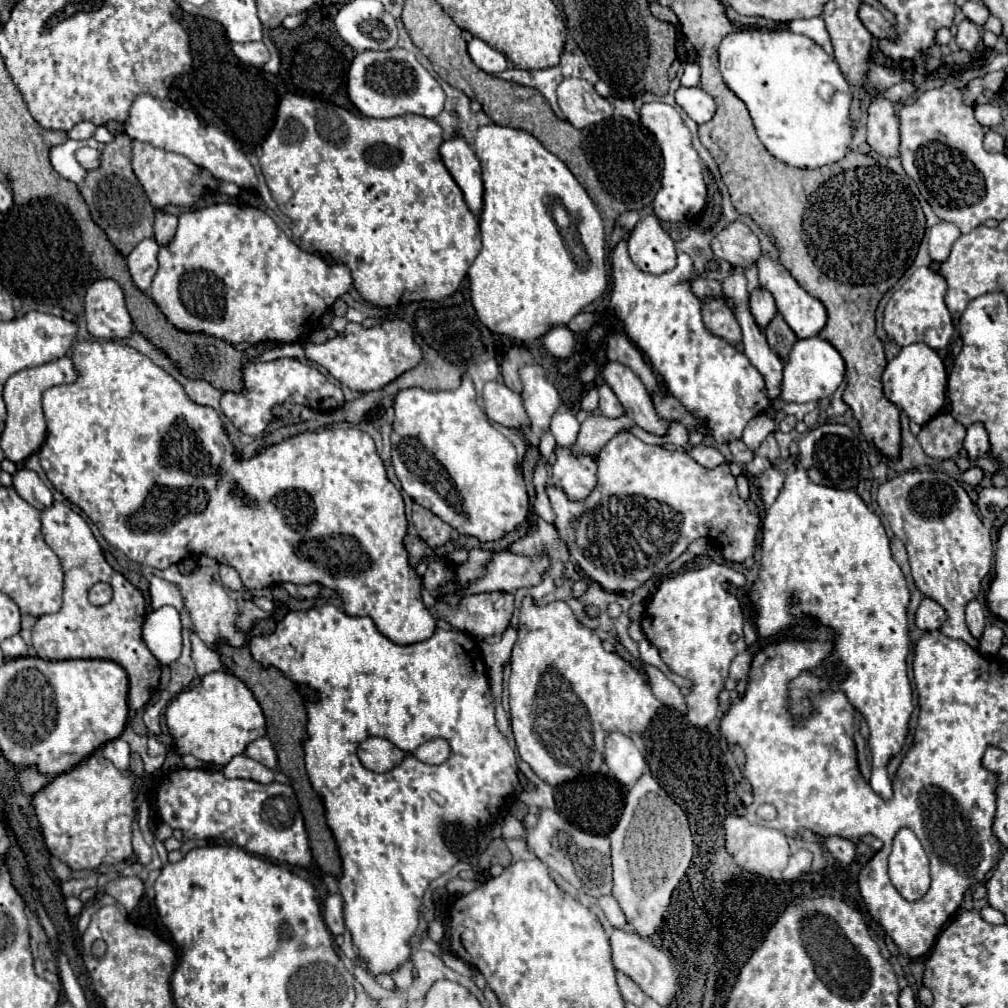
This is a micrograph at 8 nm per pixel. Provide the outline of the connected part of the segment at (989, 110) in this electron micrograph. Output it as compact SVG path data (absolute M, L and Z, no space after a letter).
M991 104L975 106L975 118L977 118L979 124L985 126L985 128L993 128L993 126L997 126L997 124L1003 122L1001 110L999 110L997 106L991 106Z

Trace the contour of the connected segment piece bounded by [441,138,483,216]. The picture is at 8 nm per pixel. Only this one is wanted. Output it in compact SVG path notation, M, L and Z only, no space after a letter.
M455 138L441 144L441 158L461 189L468 208L479 216L483 210L483 180L475 152L463 138Z

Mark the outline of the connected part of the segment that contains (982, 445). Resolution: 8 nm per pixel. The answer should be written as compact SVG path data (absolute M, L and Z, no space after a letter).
M979 422L977 424L971 424L967 428L967 436L965 436L963 446L965 446L969 458L973 458L973 460L979 458L979 456L983 456L985 452L989 452L991 444L989 444L989 434L987 434L985 426L979 424Z

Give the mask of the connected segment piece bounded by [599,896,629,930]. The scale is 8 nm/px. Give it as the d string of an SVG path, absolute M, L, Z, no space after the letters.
M603 896L603 898L599 898L599 906L601 906L601 910L605 912L605 916L607 916L607 920L609 920L609 924L611 924L613 928L623 928L623 930L629 928L627 918L625 918L621 906L617 904L617 900L615 900L613 896Z

